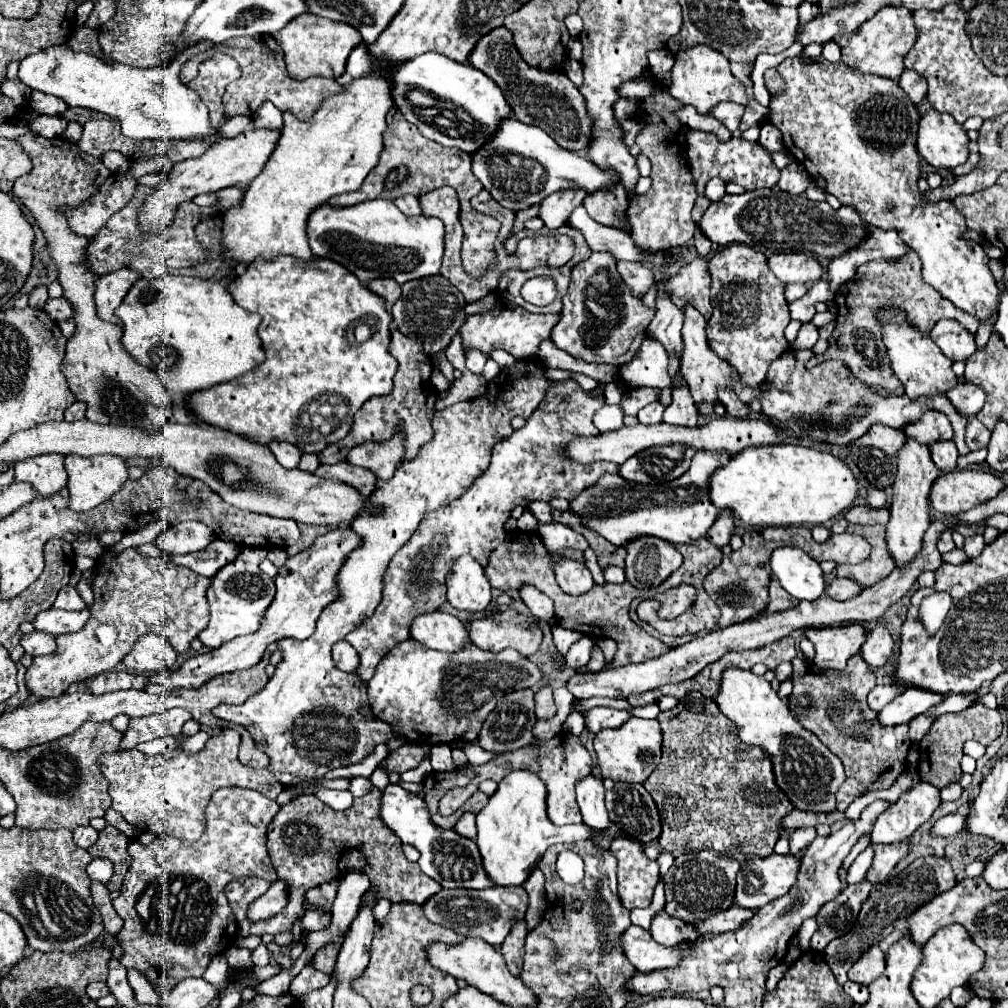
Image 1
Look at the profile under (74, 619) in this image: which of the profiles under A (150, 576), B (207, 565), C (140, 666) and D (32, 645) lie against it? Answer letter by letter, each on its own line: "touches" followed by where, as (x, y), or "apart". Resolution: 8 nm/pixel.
A: touches (80, 628)
B: apart
C: apart
D: touches (45, 632)

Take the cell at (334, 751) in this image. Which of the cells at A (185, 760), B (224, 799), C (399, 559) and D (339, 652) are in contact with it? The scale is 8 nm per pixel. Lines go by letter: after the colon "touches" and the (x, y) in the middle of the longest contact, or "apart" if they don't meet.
A: touches (275, 777)
B: apart
C: touches (417, 528)
D: touches (333, 661)

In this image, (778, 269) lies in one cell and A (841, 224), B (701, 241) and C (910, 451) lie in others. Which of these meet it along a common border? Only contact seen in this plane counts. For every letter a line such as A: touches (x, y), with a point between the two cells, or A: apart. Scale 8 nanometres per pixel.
A: touches (799, 252)
B: apart
C: apart

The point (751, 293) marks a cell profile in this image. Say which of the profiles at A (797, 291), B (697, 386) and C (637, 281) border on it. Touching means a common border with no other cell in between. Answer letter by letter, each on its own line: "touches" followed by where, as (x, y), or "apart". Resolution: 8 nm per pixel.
A: touches (784, 296)
B: touches (725, 360)
C: apart

